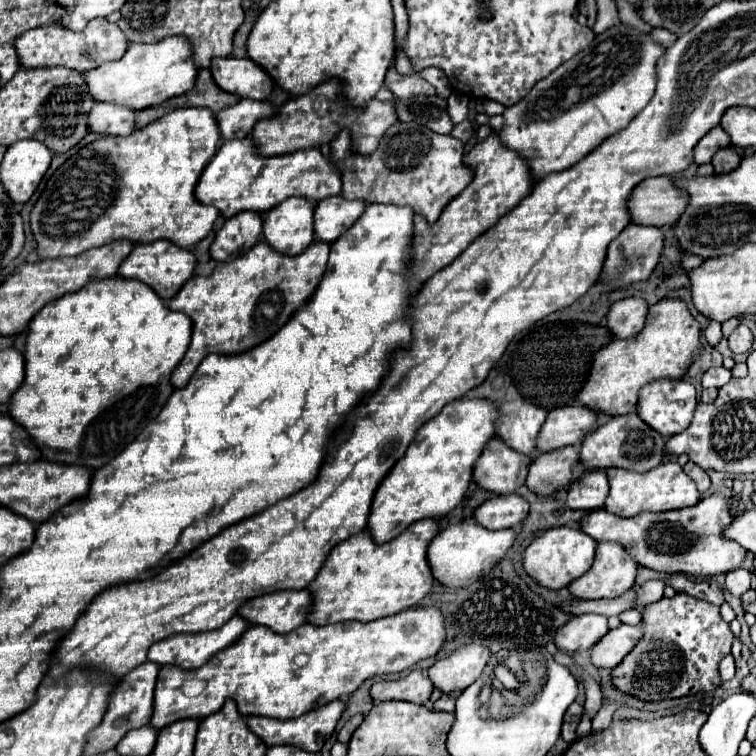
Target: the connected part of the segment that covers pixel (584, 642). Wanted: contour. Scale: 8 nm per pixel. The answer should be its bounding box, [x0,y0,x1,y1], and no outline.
[555,613,609,653]

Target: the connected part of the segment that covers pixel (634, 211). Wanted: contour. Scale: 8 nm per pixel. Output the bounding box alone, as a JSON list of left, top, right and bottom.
[627,177,687,227]

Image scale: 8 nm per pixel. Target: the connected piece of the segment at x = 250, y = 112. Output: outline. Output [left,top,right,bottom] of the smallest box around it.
[215,99,275,139]

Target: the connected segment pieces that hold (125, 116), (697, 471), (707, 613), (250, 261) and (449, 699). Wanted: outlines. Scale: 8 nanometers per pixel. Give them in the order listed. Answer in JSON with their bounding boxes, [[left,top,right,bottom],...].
[[87,103,135,135],[683,463,711,493],[611,593,735,701],[169,241,329,389],[433,693,457,711]]

